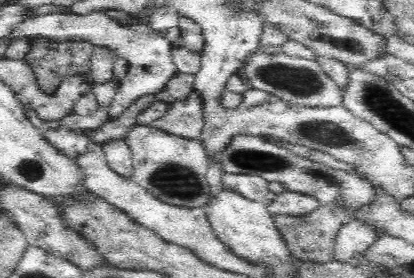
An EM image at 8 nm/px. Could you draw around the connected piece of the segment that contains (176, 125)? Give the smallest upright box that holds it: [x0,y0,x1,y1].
[149,93,204,138]

